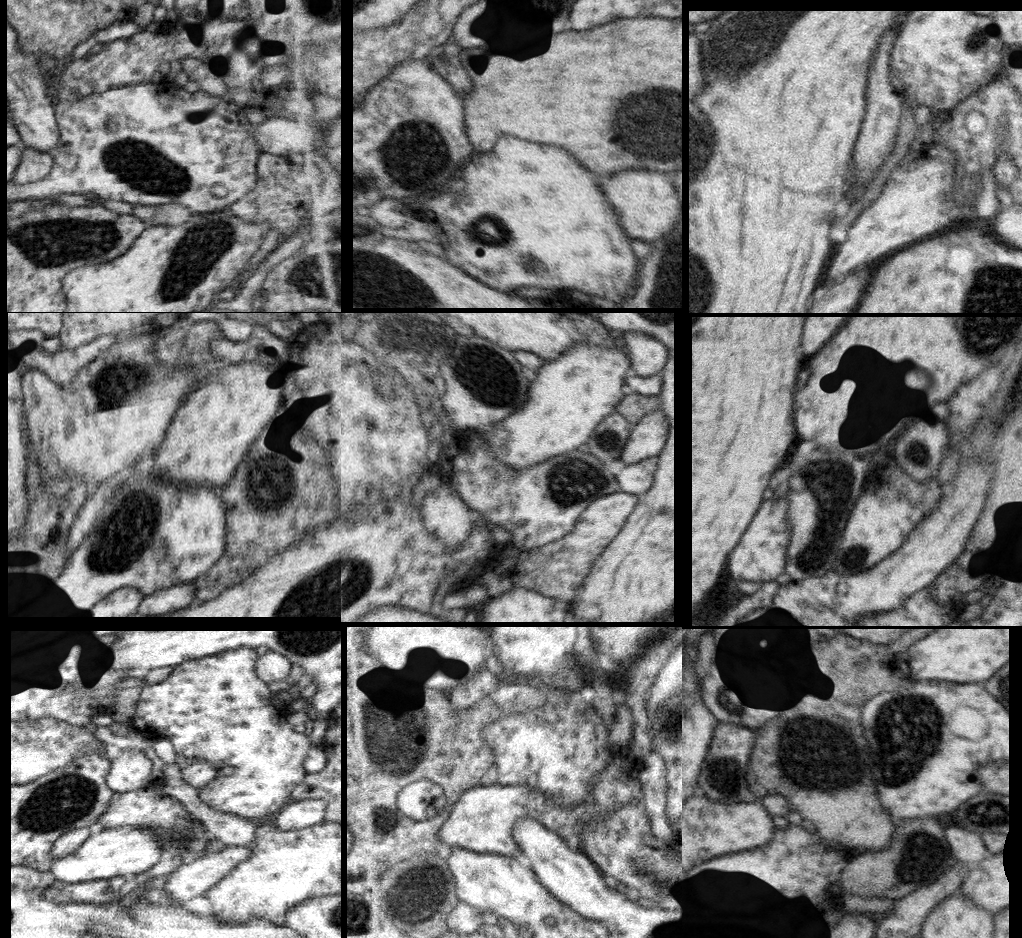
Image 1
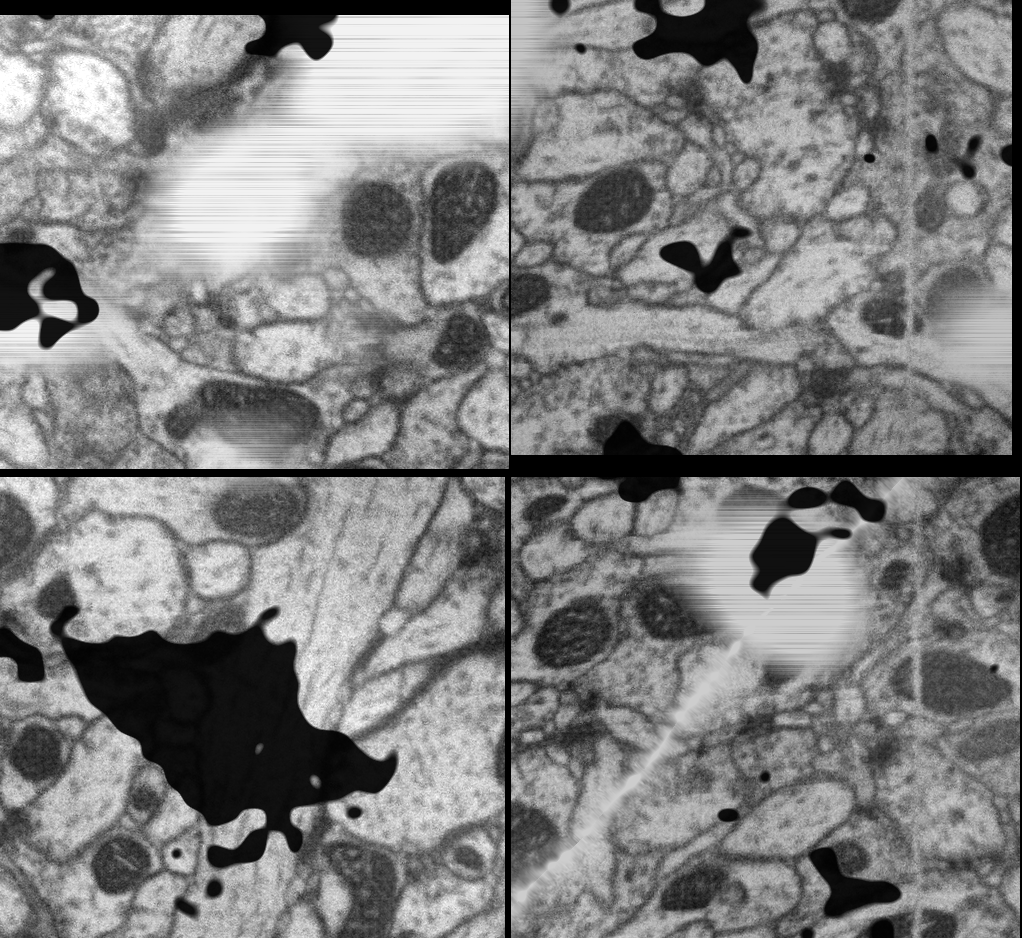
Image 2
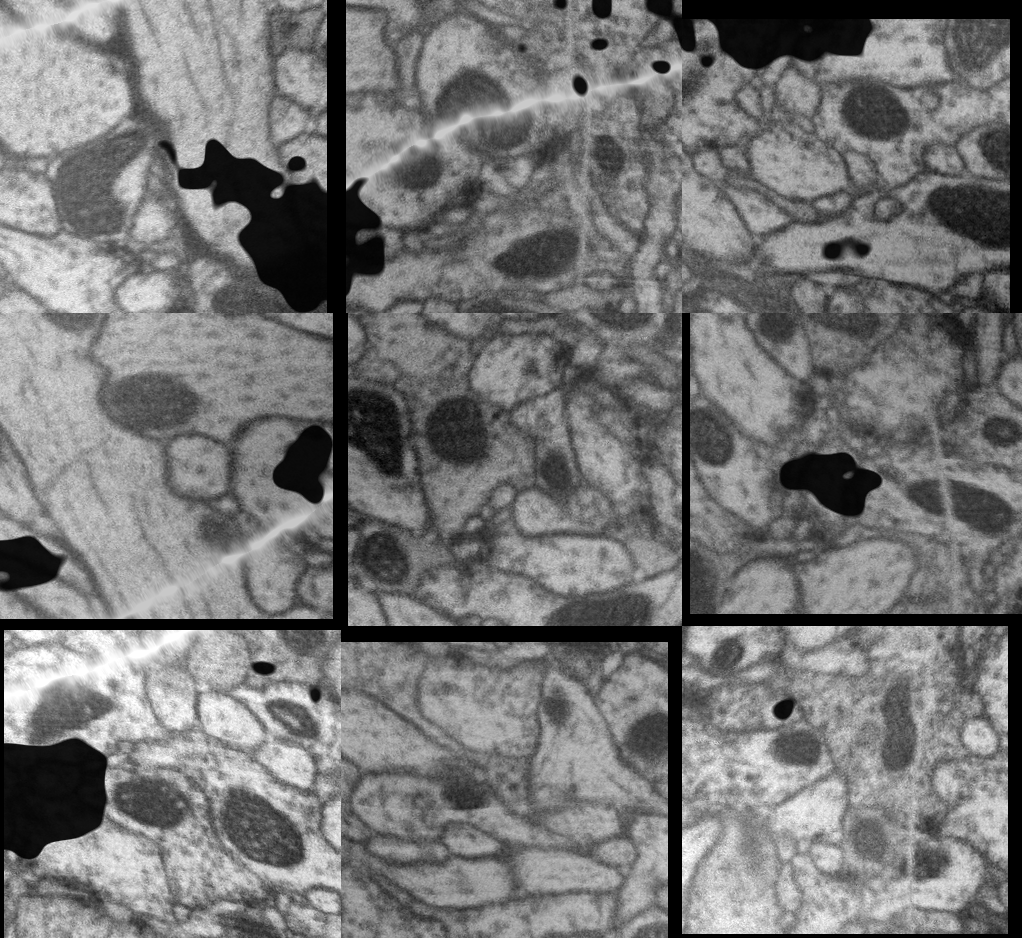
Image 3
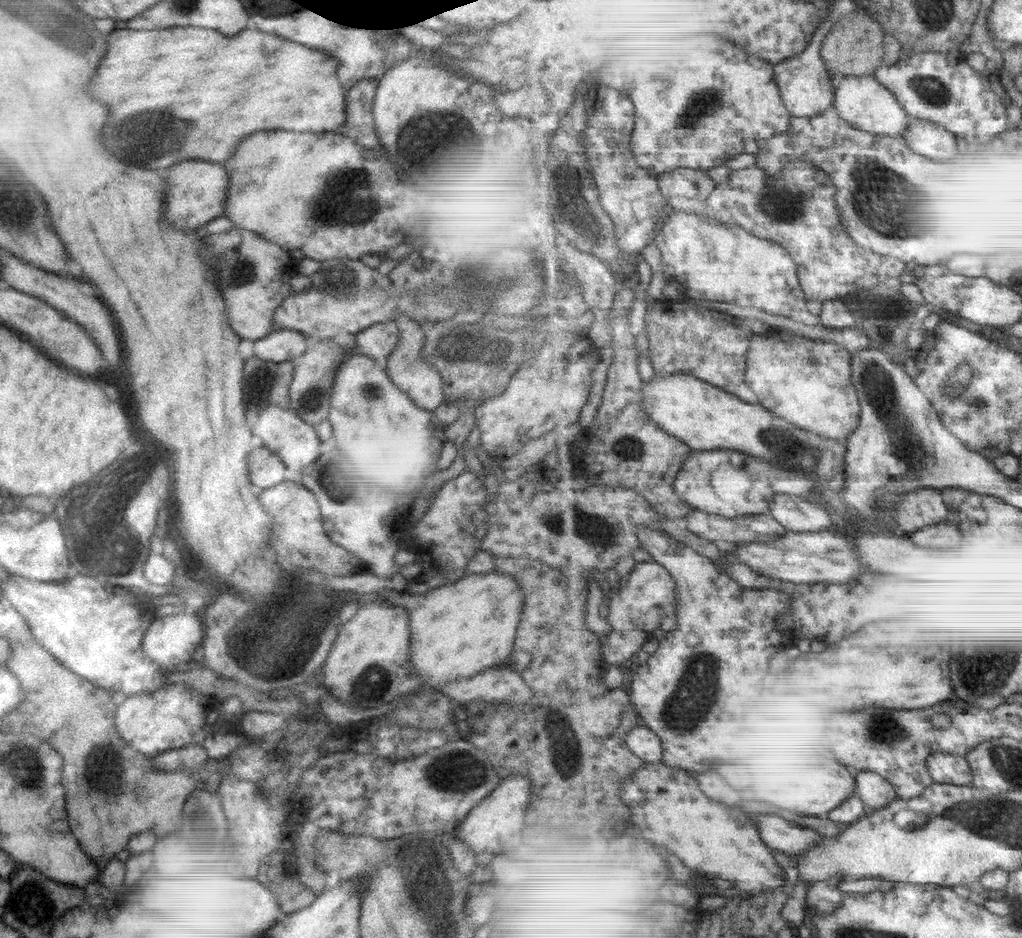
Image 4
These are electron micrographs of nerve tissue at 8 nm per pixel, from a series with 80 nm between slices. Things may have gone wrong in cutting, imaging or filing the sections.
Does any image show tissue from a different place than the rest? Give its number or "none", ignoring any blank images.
none

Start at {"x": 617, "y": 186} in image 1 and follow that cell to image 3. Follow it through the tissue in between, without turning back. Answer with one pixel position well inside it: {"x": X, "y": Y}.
{"x": 197, "y": 467}

